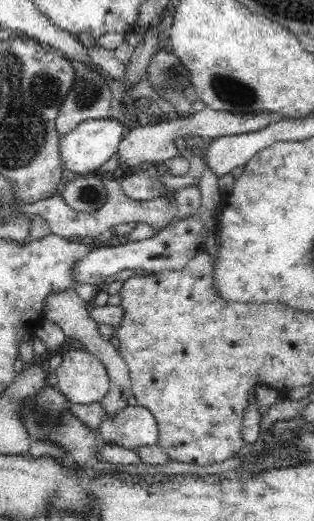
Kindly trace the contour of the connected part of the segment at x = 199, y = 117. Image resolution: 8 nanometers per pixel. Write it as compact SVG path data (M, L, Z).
M205 108L197 112L191 118L181 117L170 123L159 122L157 124L141 124L138 128L131 130L129 134L123 137L119 143L119 167L123 165L126 169L136 169L141 164L151 164L151 162L163 162L176 157L180 157L180 147L186 142L194 143L199 137L207 138L233 136L237 134L246 134L247 132L257 132L265 129L269 124L270 114L259 112L259 114L232 114L231 112L221 112Z

